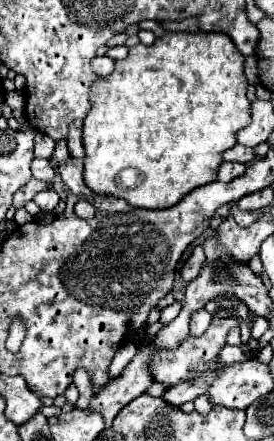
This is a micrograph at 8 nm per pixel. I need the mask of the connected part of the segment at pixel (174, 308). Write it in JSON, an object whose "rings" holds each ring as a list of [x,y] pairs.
{"rings":[[[174,301],[170,307],[166,307],[166,309],[162,309],[162,311],[160,311],[160,321],[162,321],[164,325],[168,325],[170,321],[174,321],[174,319],[176,319],[176,315],[180,313],[180,309],[182,309],[182,305],[180,305],[178,301]]]}

